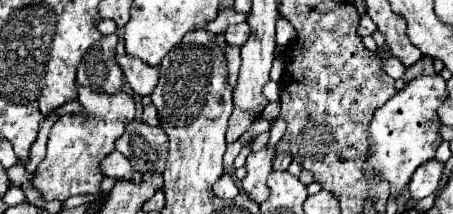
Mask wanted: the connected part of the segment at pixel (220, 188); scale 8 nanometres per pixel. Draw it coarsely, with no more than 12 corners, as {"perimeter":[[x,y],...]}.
{"perimeter":[[223,174],[213,186],[219,198],[235,198],[239,194],[233,178]]}

